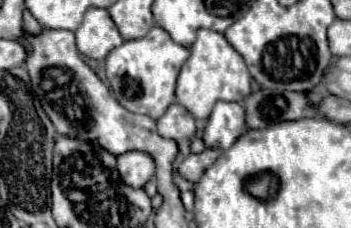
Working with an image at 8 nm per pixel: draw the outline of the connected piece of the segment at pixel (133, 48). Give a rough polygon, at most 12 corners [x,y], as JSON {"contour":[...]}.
{"contour":[[162,27],[106,57],[118,103],[160,119],[190,51]]}

